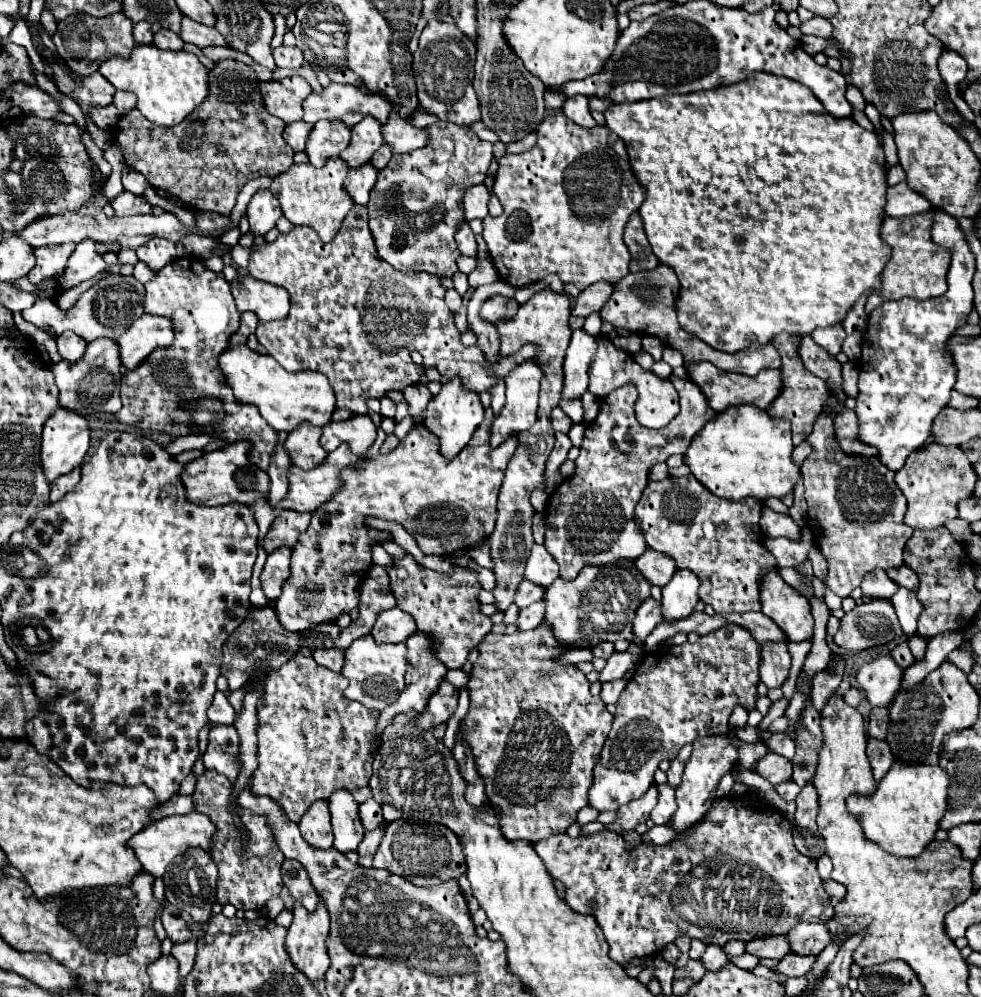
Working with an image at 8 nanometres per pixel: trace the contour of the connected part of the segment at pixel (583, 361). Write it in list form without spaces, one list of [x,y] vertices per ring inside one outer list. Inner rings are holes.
[[[584,329],[572,331],[572,341],[564,359],[564,391],[562,397],[582,397],[588,389],[588,369],[594,359],[598,343],[596,337],[586,333]]]

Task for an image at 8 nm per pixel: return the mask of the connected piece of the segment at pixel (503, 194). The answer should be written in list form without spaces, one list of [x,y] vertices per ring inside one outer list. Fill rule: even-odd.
[[[562,111],[546,115],[538,127],[538,141],[530,151],[504,155],[500,159],[492,191],[502,203],[504,213],[498,217],[488,215],[482,220],[482,236],[502,281],[512,287],[522,287],[544,279],[548,273],[558,273],[564,283],[574,283],[578,289],[586,289],[596,281],[616,283],[628,275],[630,251],[626,249],[622,235],[630,215],[638,211],[646,199],[646,187],[636,179],[632,167],[628,167],[626,143],[606,125],[584,129]]]

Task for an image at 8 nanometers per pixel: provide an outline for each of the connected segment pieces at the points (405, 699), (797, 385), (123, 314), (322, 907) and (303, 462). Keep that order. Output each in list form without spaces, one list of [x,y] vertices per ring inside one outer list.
[[[414,633],[410,635],[410,639],[406,641],[408,647],[408,655],[406,659],[410,659],[410,671],[406,673],[406,689],[402,691],[402,695],[398,697],[398,701],[392,707],[386,707],[384,711],[380,711],[380,721],[376,727],[376,735],[382,733],[382,729],[392,721],[392,717],[396,713],[408,713],[408,711],[422,711],[422,707],[426,707],[426,699],[438,689],[438,685],[442,683],[442,677],[446,675],[448,667],[436,657],[434,653],[434,641],[430,641],[430,635],[426,633]]]
[[[776,335],[774,343],[772,343],[778,349],[778,353],[782,355],[784,387],[782,387],[782,393],[778,395],[778,399],[768,407],[770,415],[792,421],[794,445],[802,443],[810,435],[812,423],[814,423],[814,411],[818,411],[818,407],[822,407],[822,399],[826,399],[826,385],[822,383],[822,379],[810,375],[810,371],[806,371],[802,361],[798,359],[798,343],[800,343],[800,335]]]
[[[106,277],[100,279],[96,285],[92,285],[86,293],[82,293],[76,305],[66,311],[56,307],[52,301],[38,301],[30,309],[24,309],[22,317],[24,321],[36,325],[38,329],[52,329],[56,335],[62,335],[64,331],[74,331],[86,341],[94,341],[100,337],[118,339],[118,335],[122,335],[122,331],[126,331],[130,323],[134,323],[136,317],[144,313],[142,299],[144,299],[144,285],[134,277]]]
[[[318,895],[316,911],[306,911],[300,903],[294,907],[294,921],[288,929],[286,949],[294,959],[294,965],[308,975],[308,979],[318,981],[330,967],[328,957],[328,927],[330,915],[324,899]]]
[[[306,421],[300,423],[298,429],[288,433],[284,441],[284,449],[296,467],[310,469],[322,463],[322,459],[326,459],[328,453],[318,443],[320,435],[322,435],[322,427],[314,427],[312,423]]]

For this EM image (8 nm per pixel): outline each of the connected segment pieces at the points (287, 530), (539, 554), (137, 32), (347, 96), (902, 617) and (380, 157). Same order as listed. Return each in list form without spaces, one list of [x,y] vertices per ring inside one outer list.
[[[290,509],[282,511],[274,519],[268,535],[264,537],[264,543],[262,543],[264,549],[268,553],[272,553],[274,549],[278,549],[282,545],[294,547],[294,543],[298,541],[298,535],[302,531],[306,531],[306,527],[310,523],[310,517],[312,517],[310,513],[298,513],[298,511],[290,511]]]
[[[534,545],[526,563],[526,579],[536,585],[548,587],[558,577],[560,577],[560,567],[556,559],[546,551],[544,545]]]
[[[140,21],[134,25],[134,41],[136,43],[152,43],[152,29],[148,21]]]
[[[330,83],[330,87],[326,87],[320,95],[310,93],[304,101],[304,121],[312,125],[320,119],[344,119],[344,123],[352,127],[366,113],[374,115],[380,123],[386,123],[390,111],[392,105],[386,99],[378,95],[368,97],[352,85],[338,83]]]
[[[900,587],[898,593],[890,601],[894,603],[894,609],[896,609],[898,621],[902,623],[904,633],[908,637],[910,635],[916,635],[916,621],[918,621],[918,615],[922,613],[922,609],[924,609],[922,603],[916,597],[916,591],[910,591],[906,587]]]
[[[384,143],[384,145],[372,155],[372,163],[374,163],[376,169],[382,169],[382,167],[386,167],[386,163],[390,161],[390,157],[392,157],[392,147],[390,147],[388,143]]]

